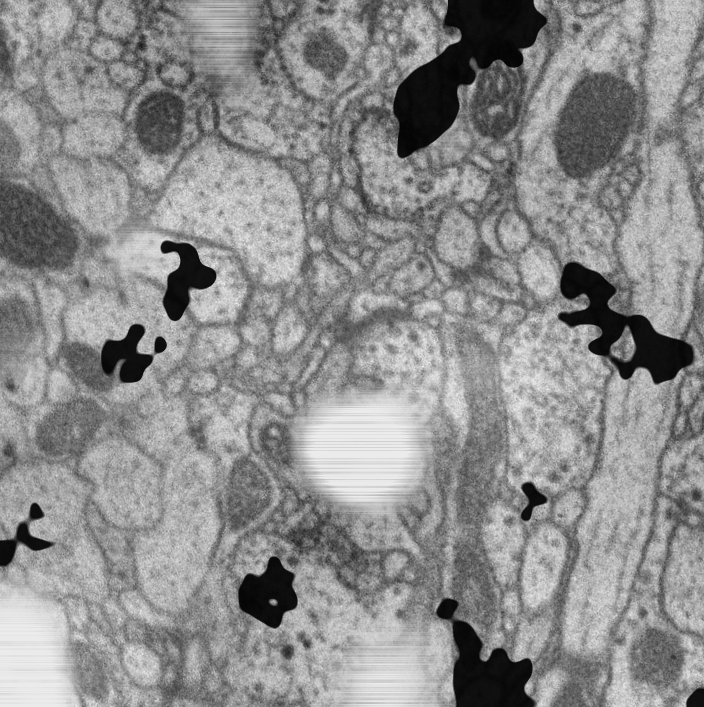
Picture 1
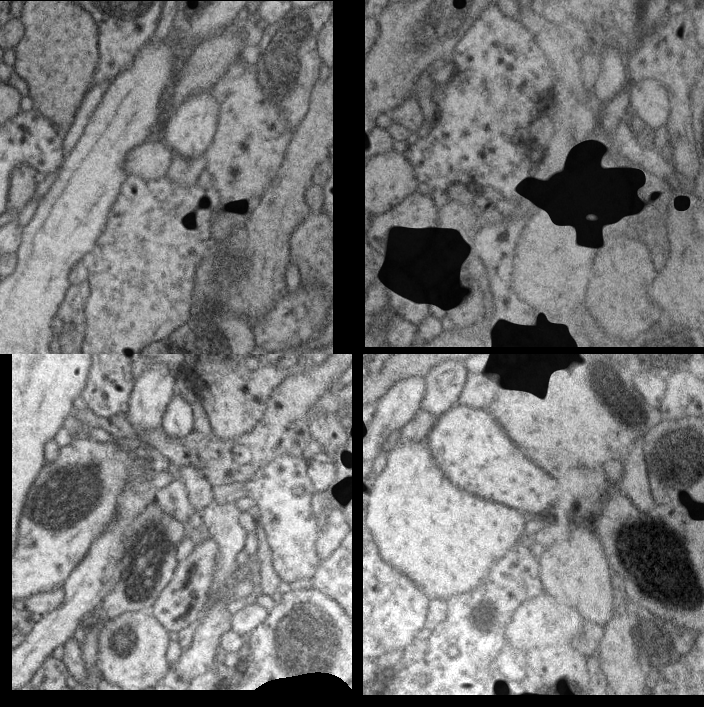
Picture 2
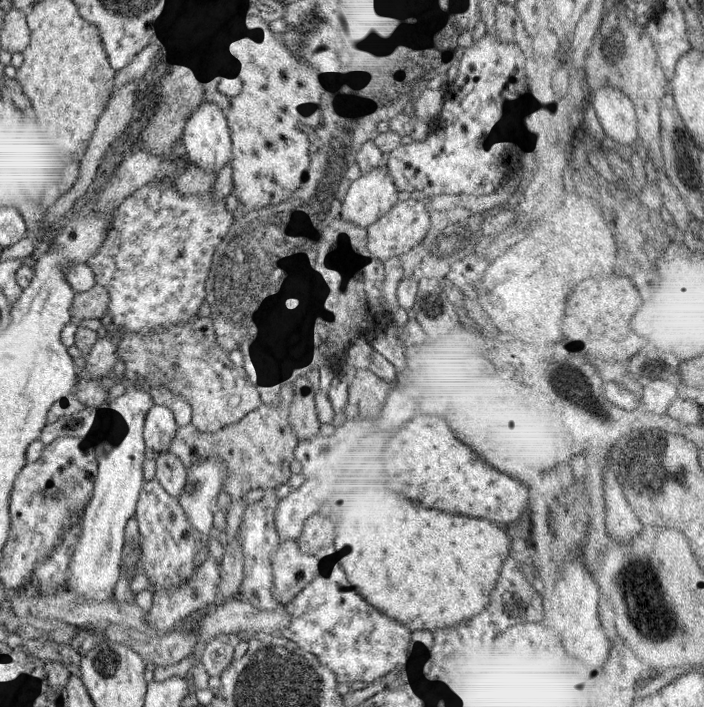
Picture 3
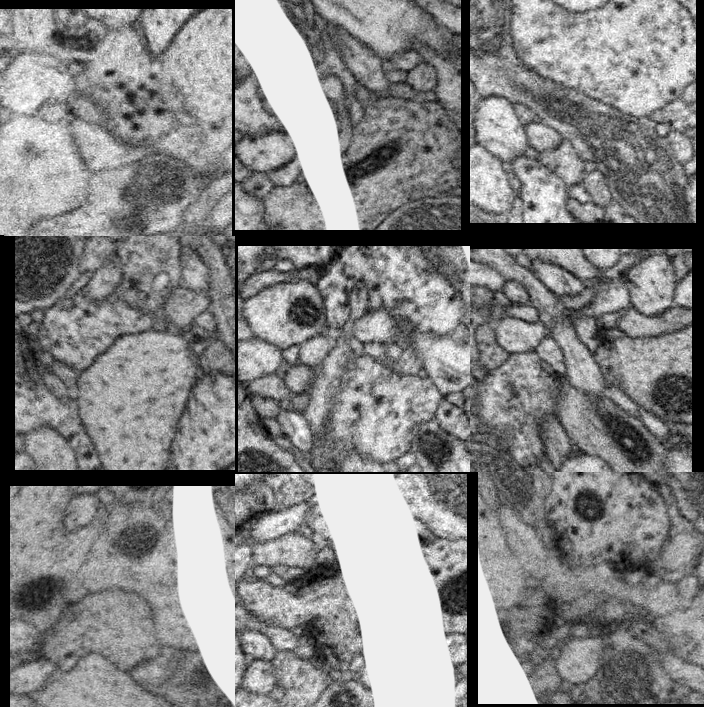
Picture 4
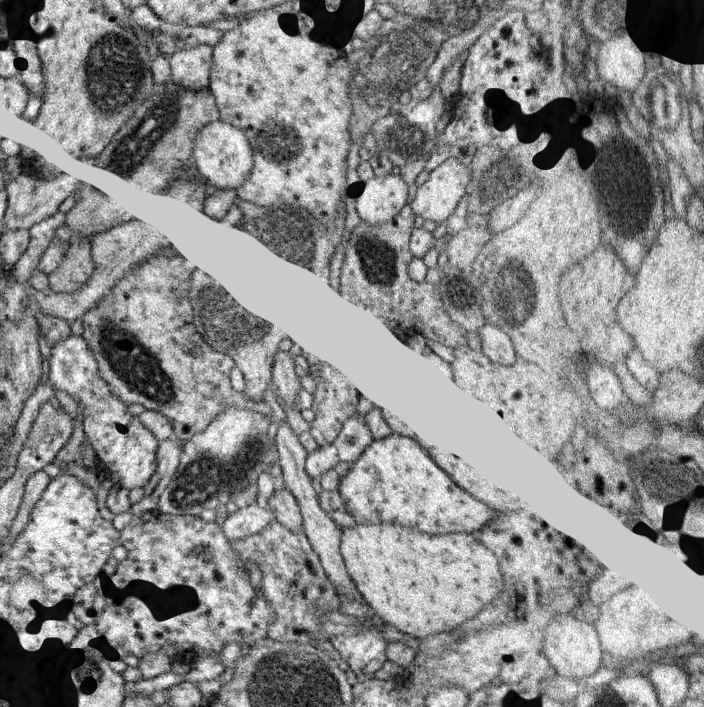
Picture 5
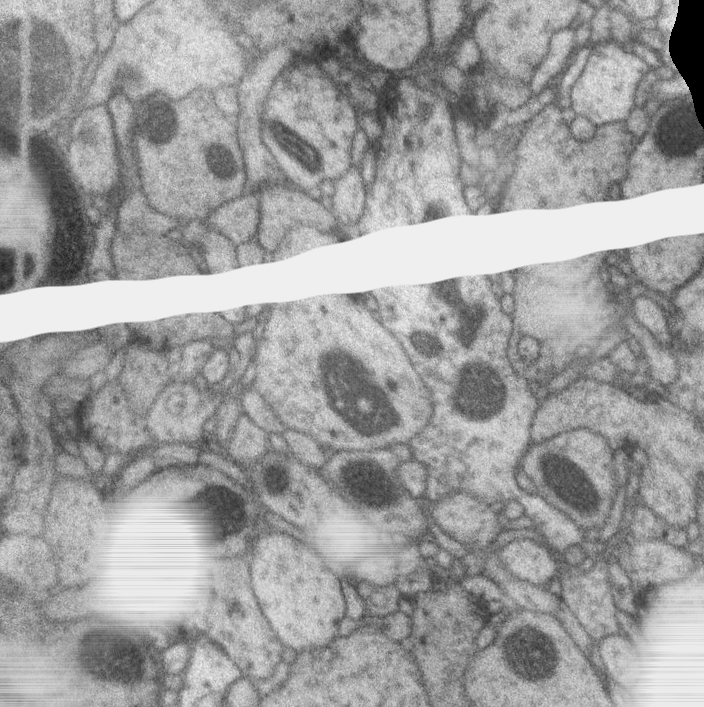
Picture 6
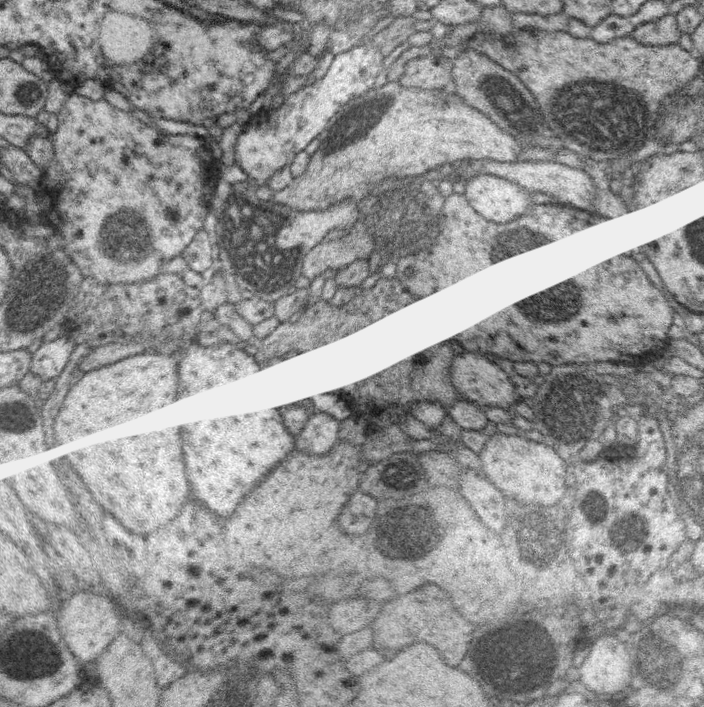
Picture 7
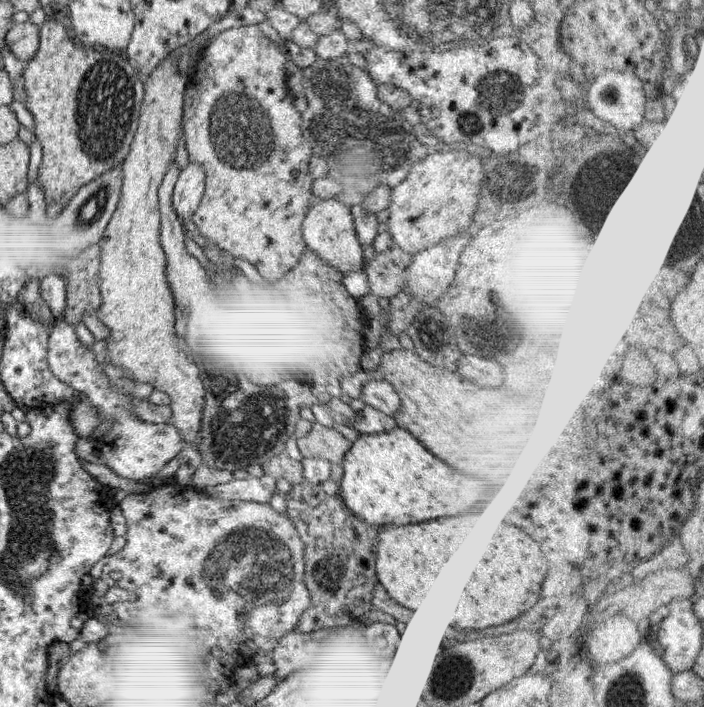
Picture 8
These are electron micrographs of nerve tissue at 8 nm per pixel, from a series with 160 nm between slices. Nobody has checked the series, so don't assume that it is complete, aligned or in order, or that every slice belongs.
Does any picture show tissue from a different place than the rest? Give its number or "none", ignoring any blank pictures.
6

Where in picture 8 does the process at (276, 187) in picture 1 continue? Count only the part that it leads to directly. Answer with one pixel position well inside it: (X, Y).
(487, 573)

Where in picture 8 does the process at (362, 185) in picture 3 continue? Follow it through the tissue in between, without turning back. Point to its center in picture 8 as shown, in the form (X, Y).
(329, 234)

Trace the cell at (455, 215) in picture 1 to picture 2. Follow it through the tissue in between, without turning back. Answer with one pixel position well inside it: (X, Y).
(235, 398)

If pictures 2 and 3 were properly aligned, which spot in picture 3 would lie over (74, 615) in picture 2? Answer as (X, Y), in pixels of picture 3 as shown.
(64, 624)

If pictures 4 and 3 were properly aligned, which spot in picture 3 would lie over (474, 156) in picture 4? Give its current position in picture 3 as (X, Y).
(386, 231)

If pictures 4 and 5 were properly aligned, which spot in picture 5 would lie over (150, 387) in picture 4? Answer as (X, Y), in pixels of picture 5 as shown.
(396, 558)

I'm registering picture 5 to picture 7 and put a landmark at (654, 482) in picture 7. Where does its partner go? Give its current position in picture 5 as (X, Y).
(470, 57)

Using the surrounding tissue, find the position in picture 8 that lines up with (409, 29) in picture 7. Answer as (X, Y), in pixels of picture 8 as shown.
(38, 303)

